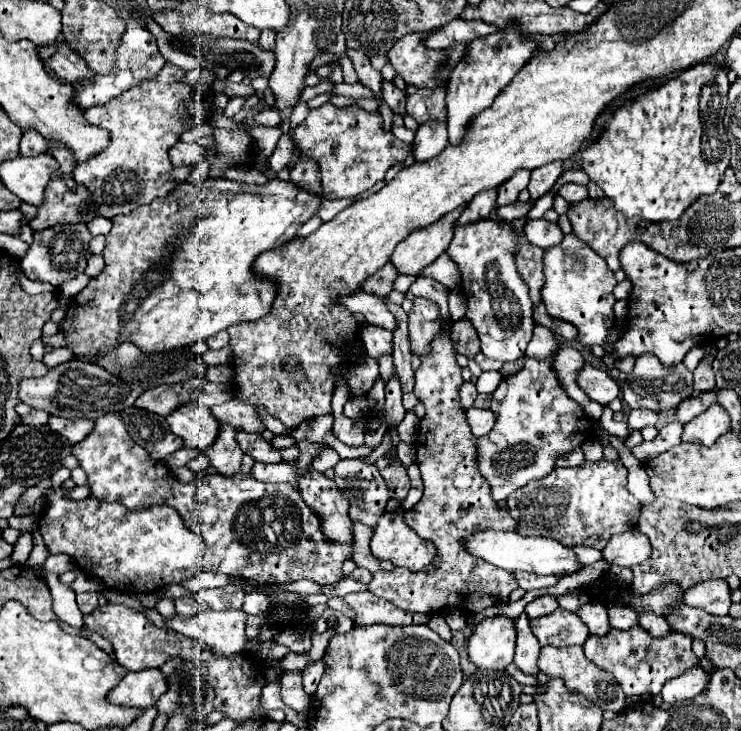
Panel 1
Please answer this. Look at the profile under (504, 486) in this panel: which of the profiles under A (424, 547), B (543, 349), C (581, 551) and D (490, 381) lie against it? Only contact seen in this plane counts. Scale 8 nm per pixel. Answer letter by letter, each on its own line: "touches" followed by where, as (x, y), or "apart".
A: apart
B: touches (538, 358)
C: apart
D: touches (497, 386)

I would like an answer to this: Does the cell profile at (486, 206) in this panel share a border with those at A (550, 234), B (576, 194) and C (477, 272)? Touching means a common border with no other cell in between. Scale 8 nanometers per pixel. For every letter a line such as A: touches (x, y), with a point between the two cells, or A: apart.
A: apart
B: apart
C: touches (474, 220)

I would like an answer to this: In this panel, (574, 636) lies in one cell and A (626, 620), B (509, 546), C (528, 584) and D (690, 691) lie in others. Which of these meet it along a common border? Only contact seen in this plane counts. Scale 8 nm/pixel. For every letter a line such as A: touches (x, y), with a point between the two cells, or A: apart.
A: apart
B: apart
C: apart
D: apart

